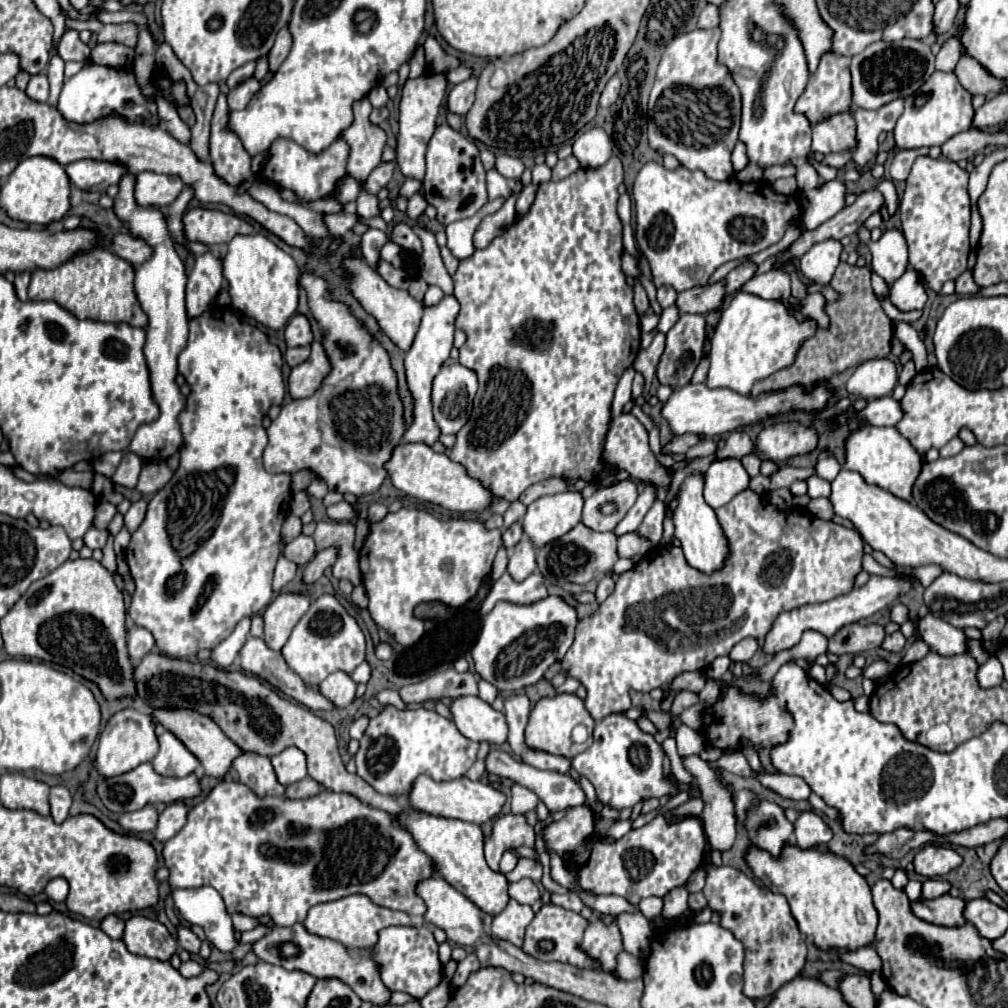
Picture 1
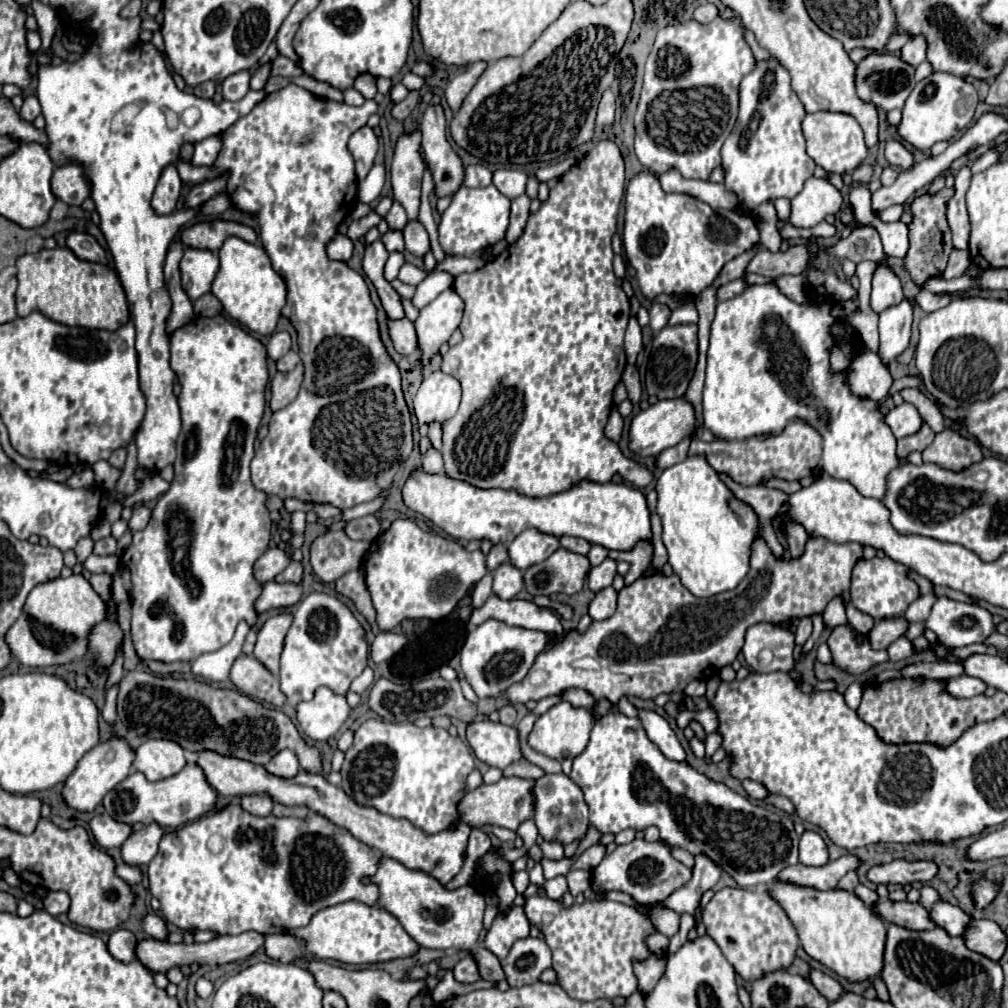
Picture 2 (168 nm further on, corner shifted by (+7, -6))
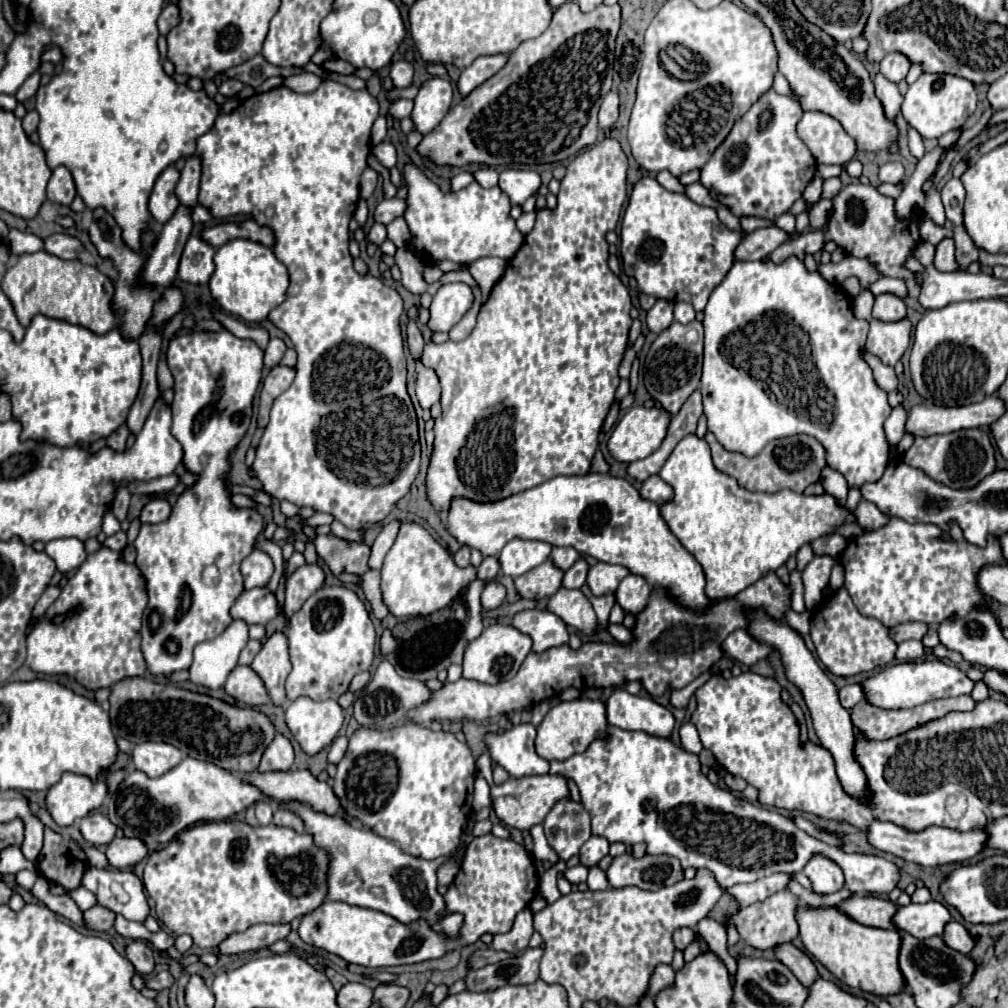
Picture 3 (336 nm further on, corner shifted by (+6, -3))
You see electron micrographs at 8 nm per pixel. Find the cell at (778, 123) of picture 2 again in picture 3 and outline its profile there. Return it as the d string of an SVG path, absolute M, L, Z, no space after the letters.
M770 89L736 121L724 143L702 165L700 183L738 219L760 217L776 221L776 217L790 211L816 175L816 161L796 135L800 113L804 111L792 97L778 95Z

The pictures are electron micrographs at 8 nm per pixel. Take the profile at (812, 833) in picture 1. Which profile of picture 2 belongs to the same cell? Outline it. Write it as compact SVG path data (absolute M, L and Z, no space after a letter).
M805 830L799 840L799 862L805 866L823 866L829 860L825 840L811 830Z

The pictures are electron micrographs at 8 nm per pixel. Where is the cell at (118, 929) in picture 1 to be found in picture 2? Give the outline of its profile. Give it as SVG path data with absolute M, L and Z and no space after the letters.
M115 930L109 936L107 948L117 960L131 962L131 960L135 960L135 952L133 952L135 944L137 944L137 938L133 940L133 934L129 930Z

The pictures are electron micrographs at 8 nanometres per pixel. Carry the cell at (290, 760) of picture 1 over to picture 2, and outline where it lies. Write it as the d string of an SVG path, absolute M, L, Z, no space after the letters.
M283 750L277 756L273 756L265 768L269 774L279 776L279 778L295 778L299 772L299 762L297 762L295 752Z

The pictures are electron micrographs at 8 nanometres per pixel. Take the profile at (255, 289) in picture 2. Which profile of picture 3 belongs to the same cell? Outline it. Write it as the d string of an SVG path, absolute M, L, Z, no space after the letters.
M232 239L224 243L214 255L216 271L210 277L210 291L216 303L234 317L244 321L262 321L268 313L286 299L288 271L274 257L272 249L250 239Z

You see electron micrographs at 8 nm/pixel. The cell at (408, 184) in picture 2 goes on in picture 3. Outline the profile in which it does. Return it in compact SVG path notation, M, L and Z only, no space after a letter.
M406 165L404 179L408 183L408 211L404 219L412 231L412 239L418 233L420 243L410 243L416 257L430 257L430 261L458 261L472 263L482 257L502 257L512 259L516 249L524 243L524 235L516 229L510 217L508 195L500 187L484 189L476 181L456 193L442 193L436 183L426 179L426 175L416 165Z

